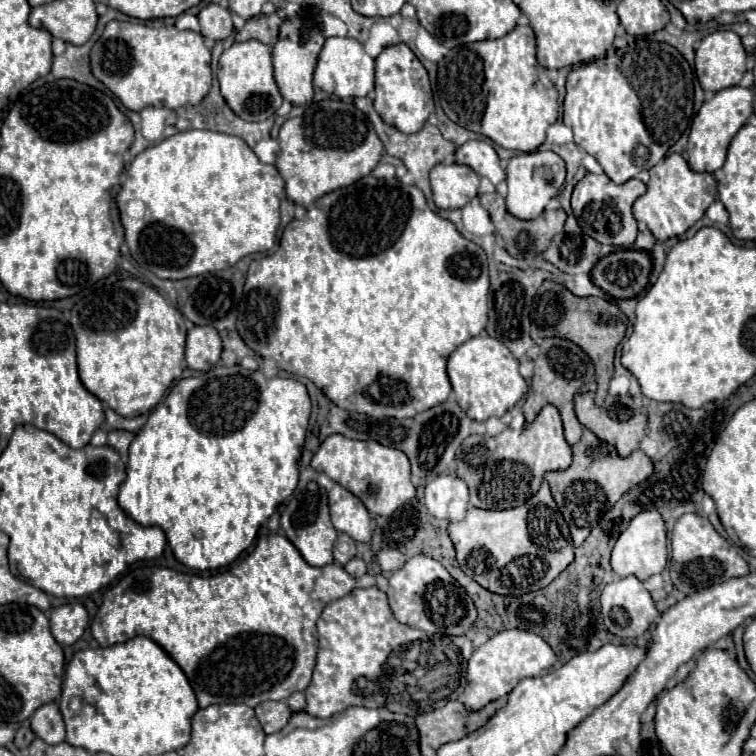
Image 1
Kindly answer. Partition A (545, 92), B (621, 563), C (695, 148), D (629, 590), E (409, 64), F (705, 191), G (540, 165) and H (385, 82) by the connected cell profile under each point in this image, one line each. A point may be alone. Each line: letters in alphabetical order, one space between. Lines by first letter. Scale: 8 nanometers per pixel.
A
B
C
D
E H
F
G

